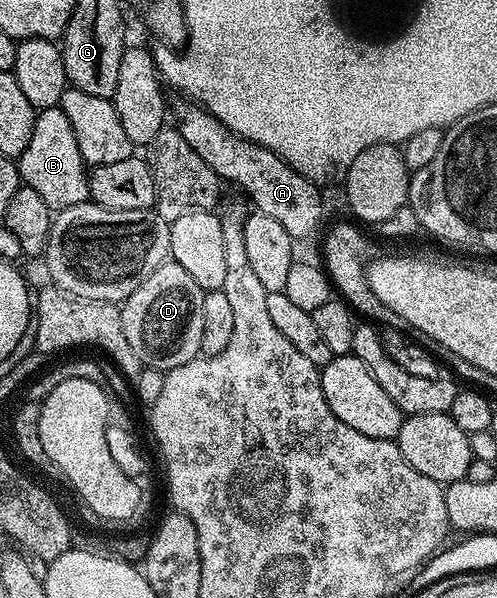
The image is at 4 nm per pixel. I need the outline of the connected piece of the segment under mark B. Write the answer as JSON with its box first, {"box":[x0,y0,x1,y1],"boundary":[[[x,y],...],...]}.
{"box":[17,108,89,210],"boundary":[[[44,108],[36,115],[29,146],[18,156],[17,167],[22,183],[37,190],[45,206],[52,210],[88,203],[89,168],[83,163],[81,150],[77,150],[77,134],[73,134],[73,126],[69,126],[69,118],[65,118],[62,108]]]}

